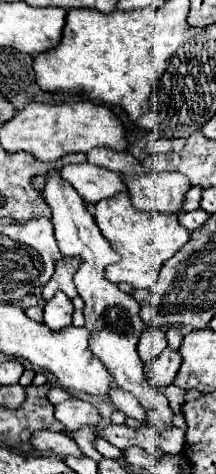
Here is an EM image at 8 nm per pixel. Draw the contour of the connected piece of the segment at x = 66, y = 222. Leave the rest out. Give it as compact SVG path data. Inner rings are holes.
M61 168L51 170L45 174L45 186L43 186L43 198L53 210L53 226L55 226L55 238L59 244L59 250L63 256L77 256L81 258L81 266L75 274L75 286L79 296L85 300L85 328L91 332L89 336L89 350L95 354L107 370L115 376L115 382L119 388L131 392L147 410L147 424L155 430L165 432L167 428L173 428L173 410L169 408L167 398L153 388L145 378L143 362L139 362L137 356L137 344L143 332L147 330L145 322L139 316L139 302L121 292L115 284L111 284L105 278L105 266L119 262L119 254L111 250L111 244L101 236L93 216L87 212L83 198L77 194L77 190L67 184L67 180L61 178Z

